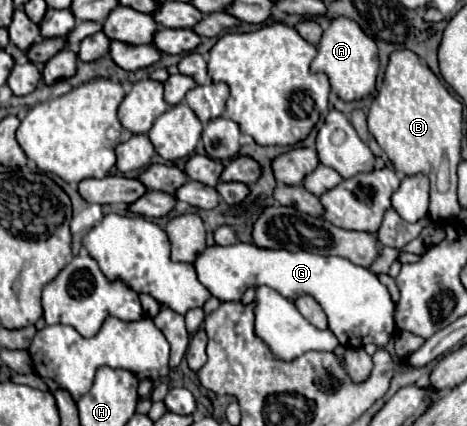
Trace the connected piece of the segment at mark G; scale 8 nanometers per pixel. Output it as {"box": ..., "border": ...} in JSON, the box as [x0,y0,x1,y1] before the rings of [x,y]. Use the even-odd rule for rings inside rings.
{"box":[193,242,395,346],"border":[[[237,242],[233,246],[209,246],[193,262],[199,282],[221,302],[241,300],[249,286],[271,286],[289,300],[299,294],[311,294],[323,308],[329,320],[329,330],[343,346],[365,346],[369,342],[385,346],[395,334],[393,310],[395,304],[377,274],[365,270],[341,256],[319,256],[313,252],[269,250],[255,244]]]}

